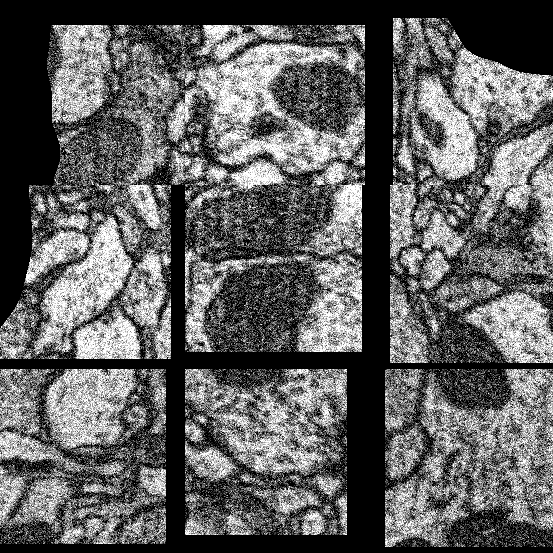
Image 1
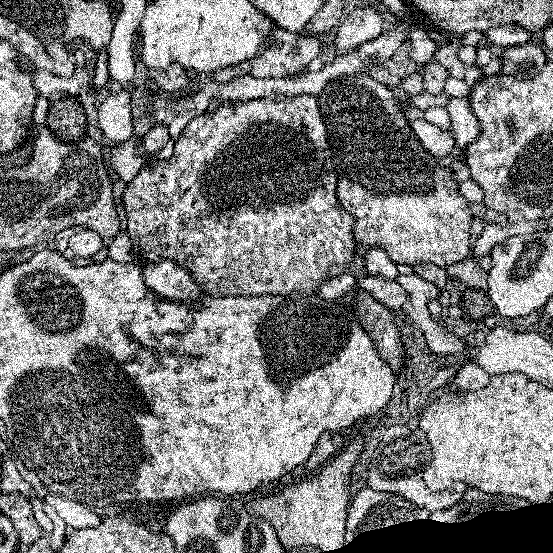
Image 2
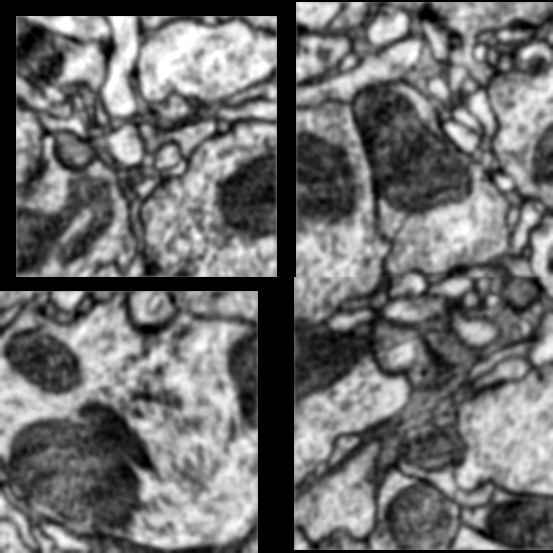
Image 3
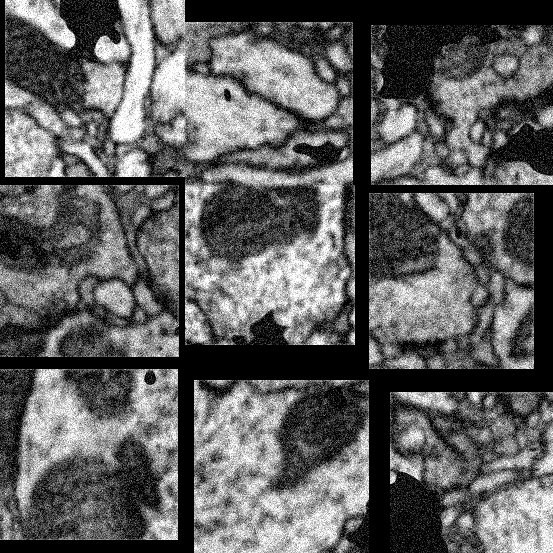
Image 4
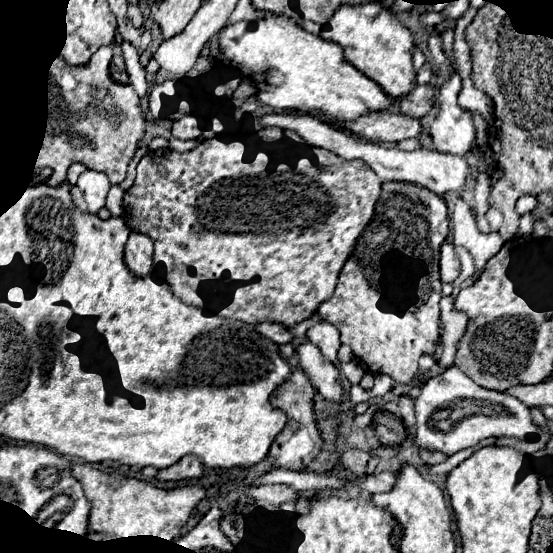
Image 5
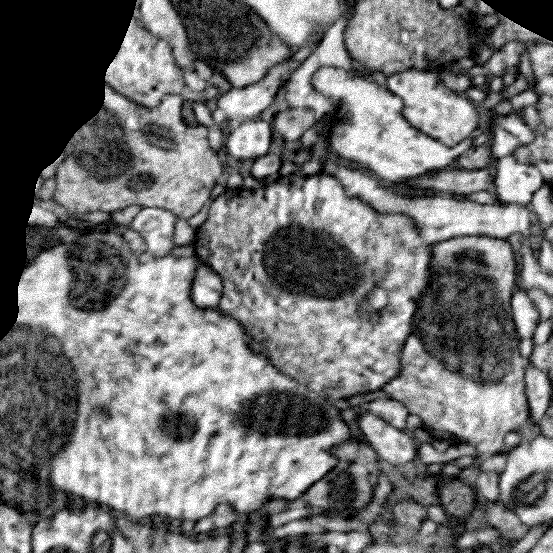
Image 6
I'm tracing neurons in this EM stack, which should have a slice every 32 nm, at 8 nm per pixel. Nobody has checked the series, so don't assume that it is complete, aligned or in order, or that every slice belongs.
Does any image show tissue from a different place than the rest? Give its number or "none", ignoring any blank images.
none

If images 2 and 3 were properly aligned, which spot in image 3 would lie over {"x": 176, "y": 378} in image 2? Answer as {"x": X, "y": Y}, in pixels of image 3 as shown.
{"x": 167, "y": 428}

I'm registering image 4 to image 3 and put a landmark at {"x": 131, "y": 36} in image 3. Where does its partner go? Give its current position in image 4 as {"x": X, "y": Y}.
{"x": 148, "y": 53}

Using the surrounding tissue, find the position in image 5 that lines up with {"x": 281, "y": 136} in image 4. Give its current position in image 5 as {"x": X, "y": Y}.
{"x": 357, "y": 106}

